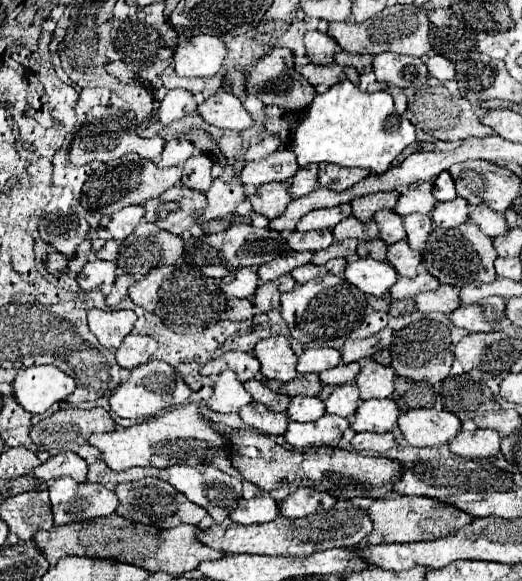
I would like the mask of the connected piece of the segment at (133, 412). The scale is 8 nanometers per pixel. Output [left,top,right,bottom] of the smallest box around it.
[109,358,191,420]

